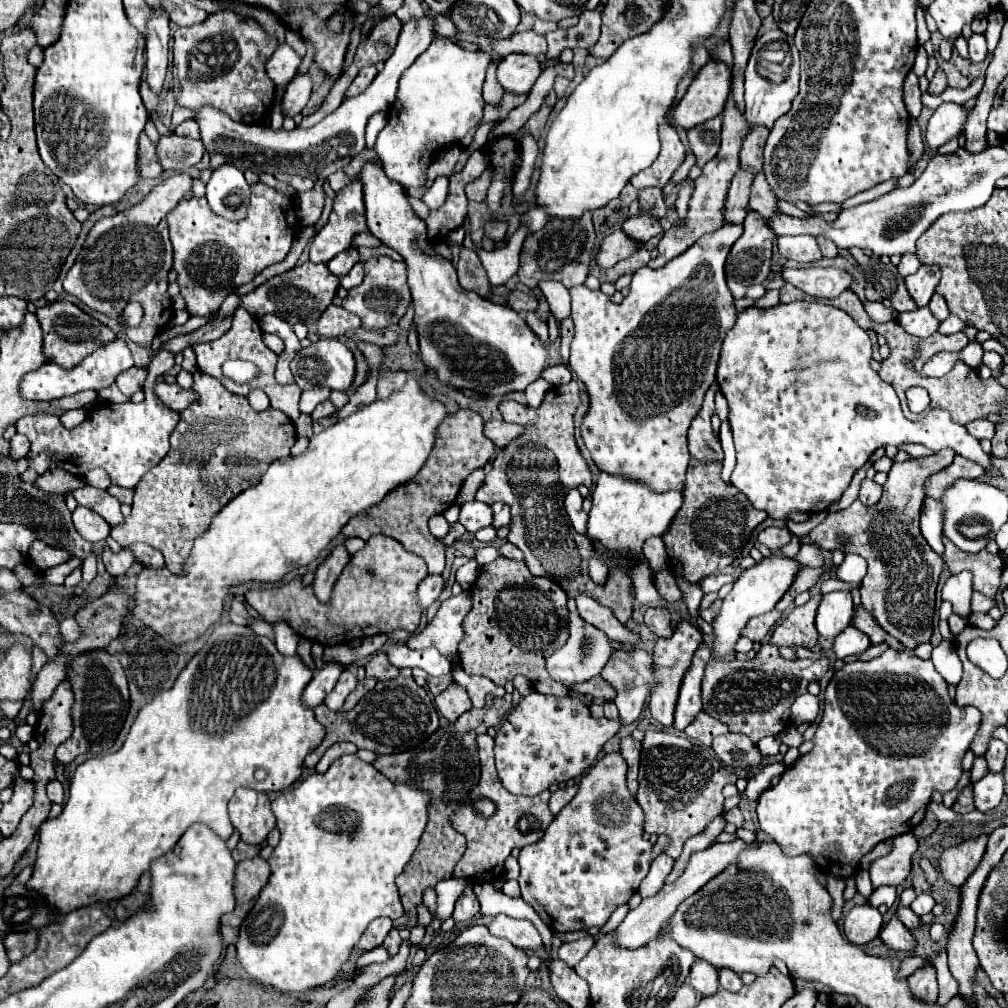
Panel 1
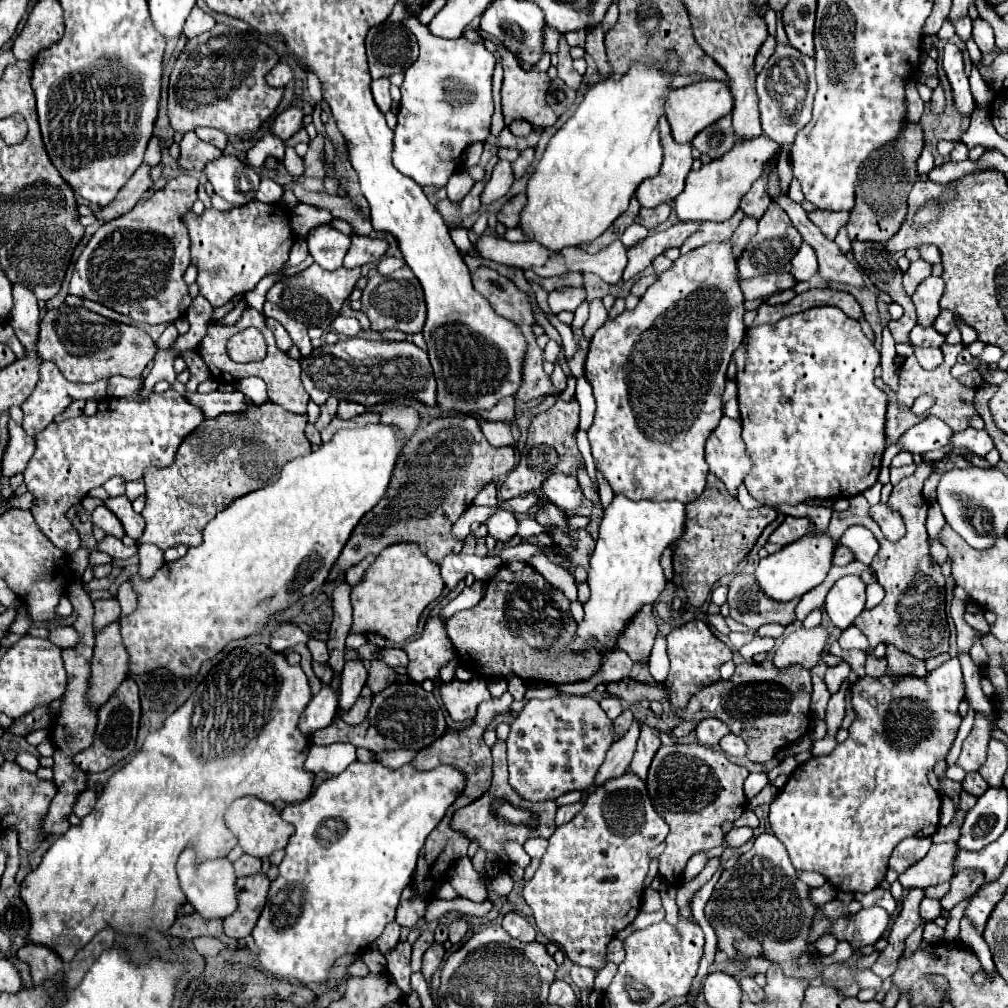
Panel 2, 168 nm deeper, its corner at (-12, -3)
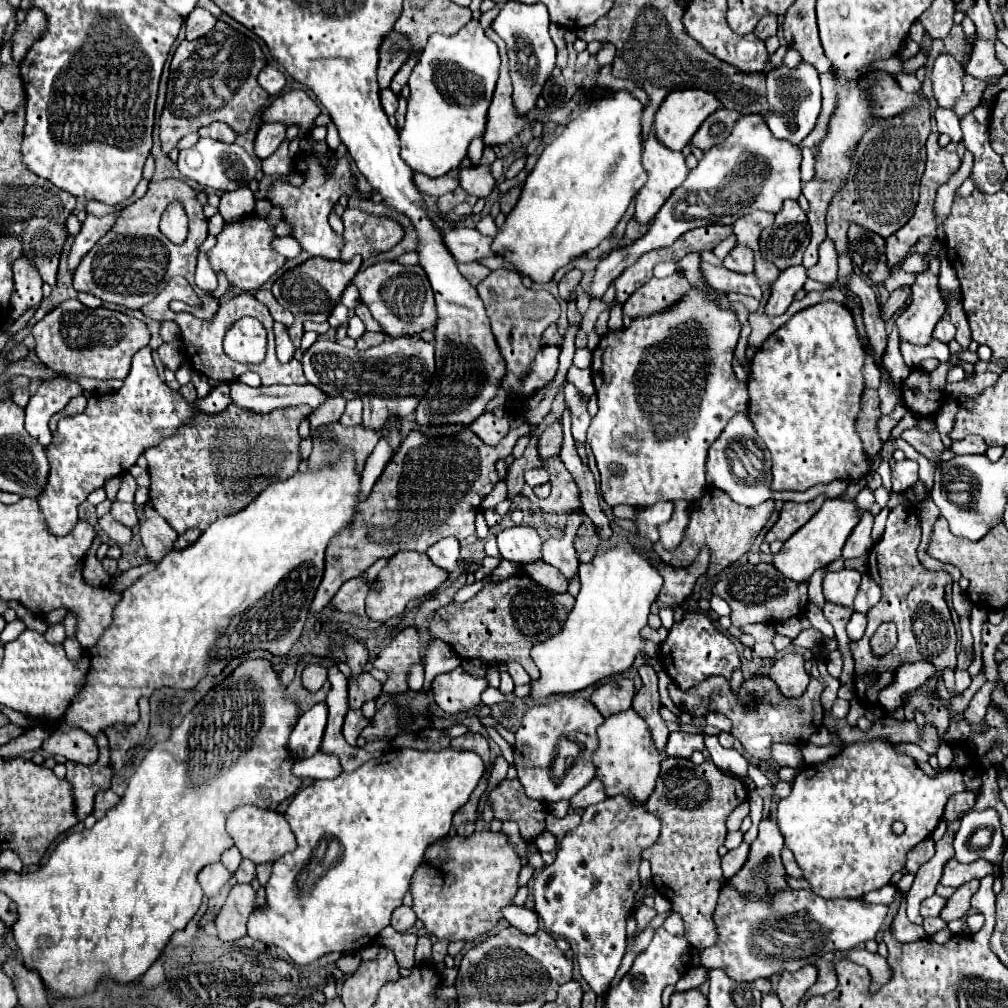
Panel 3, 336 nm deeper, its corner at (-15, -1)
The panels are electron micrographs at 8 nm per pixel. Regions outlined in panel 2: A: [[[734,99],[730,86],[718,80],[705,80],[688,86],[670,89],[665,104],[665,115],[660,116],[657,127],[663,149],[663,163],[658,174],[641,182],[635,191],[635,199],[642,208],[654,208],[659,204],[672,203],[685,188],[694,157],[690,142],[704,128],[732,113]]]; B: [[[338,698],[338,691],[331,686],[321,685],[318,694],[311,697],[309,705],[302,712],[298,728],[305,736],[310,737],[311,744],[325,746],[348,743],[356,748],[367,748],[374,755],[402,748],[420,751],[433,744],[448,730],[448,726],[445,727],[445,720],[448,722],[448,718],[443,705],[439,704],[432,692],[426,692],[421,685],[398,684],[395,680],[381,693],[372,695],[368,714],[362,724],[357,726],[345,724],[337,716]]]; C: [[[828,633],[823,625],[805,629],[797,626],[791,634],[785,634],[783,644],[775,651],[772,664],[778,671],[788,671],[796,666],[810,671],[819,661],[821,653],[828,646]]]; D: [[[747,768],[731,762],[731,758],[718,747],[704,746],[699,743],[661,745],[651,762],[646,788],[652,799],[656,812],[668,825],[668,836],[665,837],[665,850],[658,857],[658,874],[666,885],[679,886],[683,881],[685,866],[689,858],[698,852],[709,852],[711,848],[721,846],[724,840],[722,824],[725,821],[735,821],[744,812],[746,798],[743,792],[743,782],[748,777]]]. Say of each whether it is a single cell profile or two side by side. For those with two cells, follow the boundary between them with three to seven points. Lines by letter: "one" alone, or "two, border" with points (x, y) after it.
A: two, border (665, 115), (672, 137), (679, 143), (689, 144)
B: two, border (336, 715), (330, 724), (319, 728), (311, 737)
C: one
D: one

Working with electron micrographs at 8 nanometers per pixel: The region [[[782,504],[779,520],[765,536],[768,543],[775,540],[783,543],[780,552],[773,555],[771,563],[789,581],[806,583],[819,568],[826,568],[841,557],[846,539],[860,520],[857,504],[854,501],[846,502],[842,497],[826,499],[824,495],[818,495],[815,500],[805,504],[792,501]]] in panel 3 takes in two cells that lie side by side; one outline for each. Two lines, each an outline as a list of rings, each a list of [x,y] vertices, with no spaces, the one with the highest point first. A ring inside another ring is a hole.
[[[818,495],[815,500],[805,504],[796,504],[792,501],[783,502],[780,518],[766,534],[765,541],[768,543],[775,542],[775,540],[786,542],[797,530],[803,528],[814,514],[820,511],[826,500],[824,495]]]
[[[842,497],[827,499],[820,511],[814,514],[803,528],[783,542],[780,552],[773,555],[772,565],[789,581],[806,583],[819,568],[826,568],[841,557],[842,547],[859,520],[860,515],[854,501],[846,502]]]

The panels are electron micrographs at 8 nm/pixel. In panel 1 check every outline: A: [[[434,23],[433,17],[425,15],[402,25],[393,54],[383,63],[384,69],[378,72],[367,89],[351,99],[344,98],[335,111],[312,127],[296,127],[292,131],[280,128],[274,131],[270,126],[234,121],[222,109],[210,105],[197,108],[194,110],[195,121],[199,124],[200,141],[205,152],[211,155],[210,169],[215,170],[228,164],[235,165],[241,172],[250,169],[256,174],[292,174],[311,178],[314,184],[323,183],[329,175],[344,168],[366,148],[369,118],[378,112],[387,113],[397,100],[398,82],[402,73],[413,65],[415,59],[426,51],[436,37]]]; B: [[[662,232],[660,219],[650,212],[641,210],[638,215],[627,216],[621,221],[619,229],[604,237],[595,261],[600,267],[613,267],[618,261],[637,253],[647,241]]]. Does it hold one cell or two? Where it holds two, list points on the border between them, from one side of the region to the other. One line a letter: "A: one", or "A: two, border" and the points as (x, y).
A: one
B: two, border (620, 228), (636, 241), (640, 241), (643, 244)

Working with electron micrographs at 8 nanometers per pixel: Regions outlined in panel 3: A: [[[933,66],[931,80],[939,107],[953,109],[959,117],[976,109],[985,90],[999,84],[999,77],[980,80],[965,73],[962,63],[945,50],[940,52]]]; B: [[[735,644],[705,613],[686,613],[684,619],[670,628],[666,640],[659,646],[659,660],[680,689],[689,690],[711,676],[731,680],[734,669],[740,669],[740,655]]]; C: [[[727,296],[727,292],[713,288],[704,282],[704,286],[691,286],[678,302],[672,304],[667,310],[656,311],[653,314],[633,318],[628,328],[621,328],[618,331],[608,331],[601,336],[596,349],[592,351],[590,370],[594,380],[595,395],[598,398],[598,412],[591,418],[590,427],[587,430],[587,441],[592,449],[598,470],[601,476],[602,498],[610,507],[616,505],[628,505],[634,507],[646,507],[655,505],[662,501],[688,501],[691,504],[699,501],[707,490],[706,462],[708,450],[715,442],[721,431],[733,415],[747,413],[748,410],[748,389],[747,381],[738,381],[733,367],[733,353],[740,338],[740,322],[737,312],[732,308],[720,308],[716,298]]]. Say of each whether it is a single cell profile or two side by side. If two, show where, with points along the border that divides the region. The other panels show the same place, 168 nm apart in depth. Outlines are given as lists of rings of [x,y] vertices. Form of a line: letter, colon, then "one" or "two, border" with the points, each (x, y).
A: two, border (965, 73), (962, 79), (963, 95), (956, 102), (954, 109)
B: one
C: one

